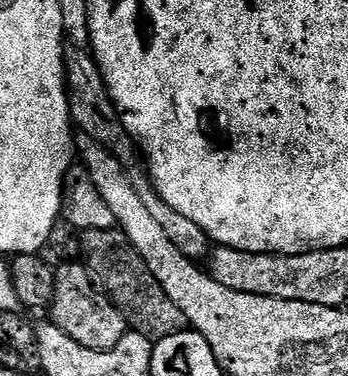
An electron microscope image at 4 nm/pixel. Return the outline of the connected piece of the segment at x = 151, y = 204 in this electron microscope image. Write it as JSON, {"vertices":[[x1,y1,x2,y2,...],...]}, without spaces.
{"vertices":[[66,49,65,91,74,127,80,133,88,134,96,142,103,144,103,148,110,150,115,156,115,160,119,160,119,164,123,164,123,168,131,180,131,186,135,188,135,192,139,192,139,200,143,200,151,217,162,226,163,232,170,237,171,244,174,244,175,248,179,249,179,252,182,252,183,256,187,256,188,259,196,262,206,259,211,250,209,237,197,224,187,220,187,216,175,212,175,208,171,208,171,204,167,204,167,200,163,200,163,196,159,196,159,192,153,187,153,180,143,165,143,158,137,149,137,143,121,123,121,113,113,106,109,89,101,75,101,69,97,67,97,61,94,60,88,49]]}

